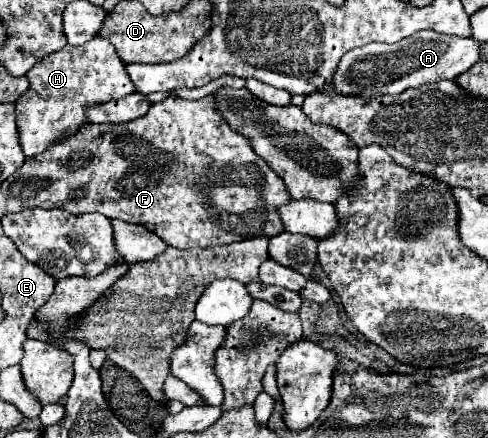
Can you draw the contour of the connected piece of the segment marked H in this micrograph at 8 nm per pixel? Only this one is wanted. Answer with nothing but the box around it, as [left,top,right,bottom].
[16,36,134,158]

